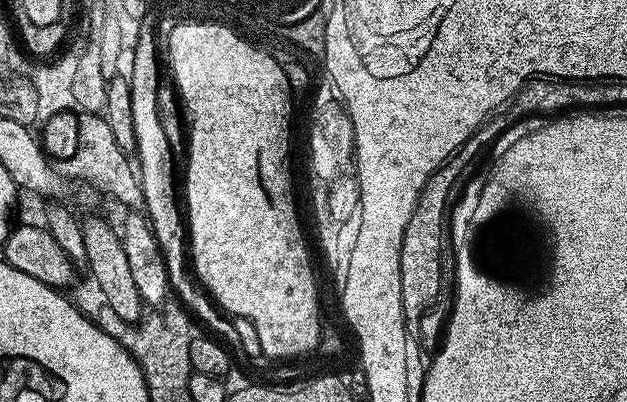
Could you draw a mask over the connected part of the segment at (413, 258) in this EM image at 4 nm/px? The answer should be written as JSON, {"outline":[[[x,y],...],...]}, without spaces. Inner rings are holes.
{"outline":[[[488,120],[472,133],[454,157],[444,162],[425,183],[419,193],[413,215],[409,215],[409,223],[405,223],[405,239],[401,239],[401,311],[406,325],[417,328],[421,319],[432,312],[439,296],[443,293],[443,228],[447,225],[447,204],[451,201],[451,192],[459,181],[459,176],[471,165],[471,160],[490,146],[495,138],[503,132],[504,122]]]}

